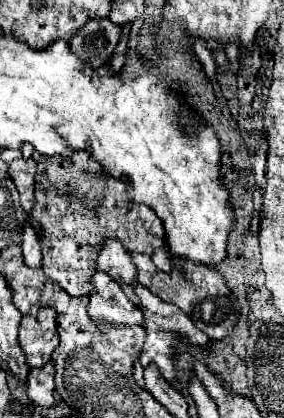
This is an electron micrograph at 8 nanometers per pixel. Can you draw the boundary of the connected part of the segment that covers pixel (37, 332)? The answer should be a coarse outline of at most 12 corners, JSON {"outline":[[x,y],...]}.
{"outline":[[55,308],[23,316],[19,344],[31,368],[59,346]]}

